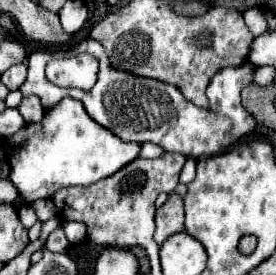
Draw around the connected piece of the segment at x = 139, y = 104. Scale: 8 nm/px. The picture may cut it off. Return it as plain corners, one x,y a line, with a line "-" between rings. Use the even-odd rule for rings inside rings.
93,39
81,41
77,47
69,51
37,51
29,57
29,73
27,81
21,87
23,97
37,95
41,99
41,105
45,111
53,109
63,97
73,97
81,99
87,113
91,119
95,119
99,125
109,129
113,135
117,135
121,141
135,141
135,143
155,143
163,147
169,153
181,153
185,157
201,157
201,155
213,155
223,151
227,145
237,141
239,137
251,133
257,125
255,117
247,113
241,105
241,89
253,83
253,73
255,65
253,63
243,63
239,67
225,67
215,73
215,77
207,85
207,99
209,99
209,109
193,105
189,99
185,99
175,85
155,81
155,79
145,79
145,77
135,77
123,71
111,69
103,45
-
81,53
89,53
99,61
99,73
97,73
97,83
93,85
91,91
73,91
73,89
63,89
57,85
51,85
45,77
45,67
49,61
59,59
59,57
75,57

